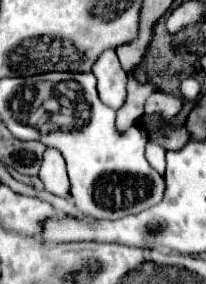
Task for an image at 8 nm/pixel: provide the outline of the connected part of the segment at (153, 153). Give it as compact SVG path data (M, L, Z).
M153 143L147 145L147 161L149 161L149 165L153 165L153 169L157 169L161 175L165 173L165 149L161 149L159 145L153 145Z

